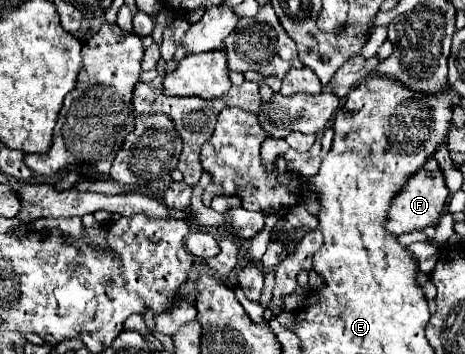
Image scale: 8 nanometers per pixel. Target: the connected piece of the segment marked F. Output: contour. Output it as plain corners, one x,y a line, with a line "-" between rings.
429,158
429,162
425,162
425,166
417,170
417,174
409,178
409,182
405,182
405,190
397,192
397,198
393,198
393,206
389,208
389,218
385,222
385,228
389,228
391,234
399,236
403,232
423,230
427,226
433,226
445,208
447,196
449,188
445,184
445,176
437,166
435,158

